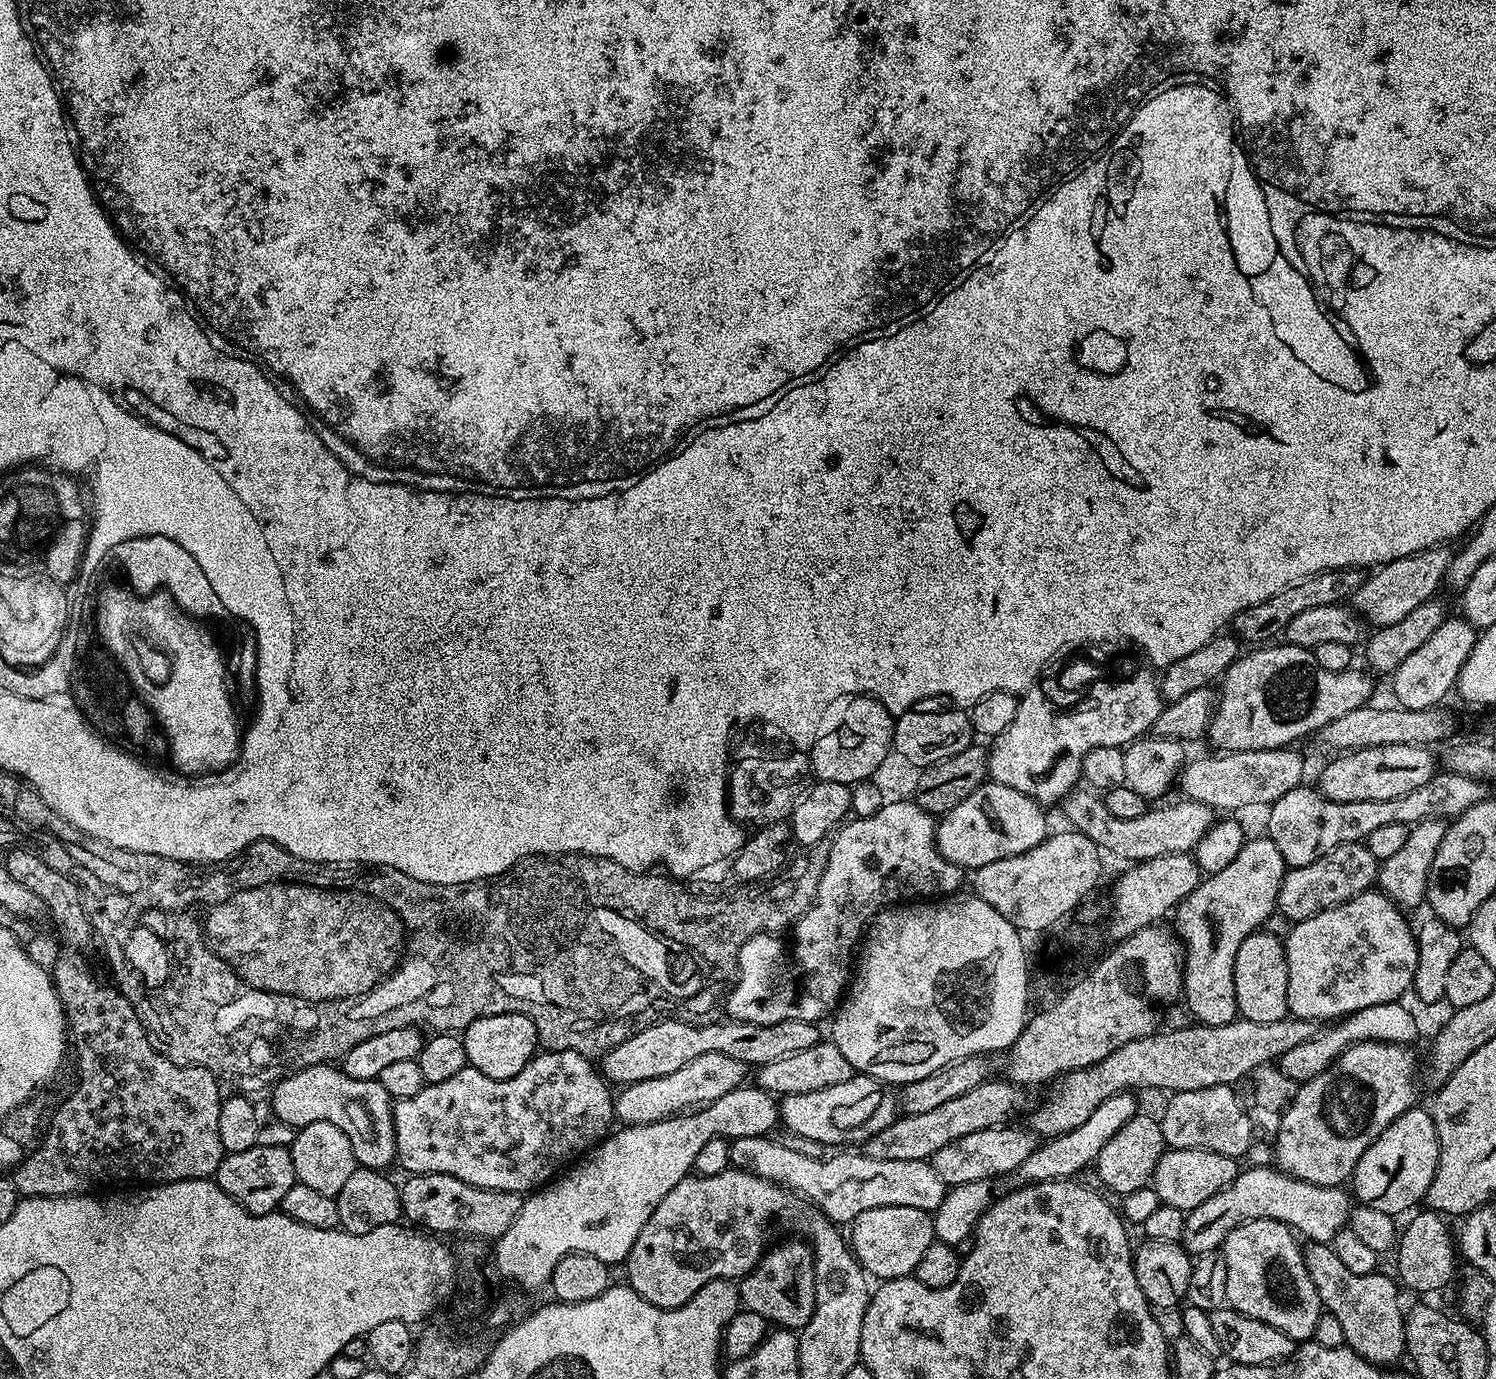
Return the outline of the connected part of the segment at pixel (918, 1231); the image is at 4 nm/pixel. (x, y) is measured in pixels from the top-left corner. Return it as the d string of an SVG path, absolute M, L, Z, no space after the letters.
M882 1206L863 1211L850 1225L850 1247L871 1277L879 1281L905 1279L915 1273L926 1249L935 1243L931 1213L916 1207Z

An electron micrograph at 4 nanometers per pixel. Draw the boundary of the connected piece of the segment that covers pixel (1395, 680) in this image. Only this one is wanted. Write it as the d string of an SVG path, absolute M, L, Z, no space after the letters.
M1449 618L1434 630L1434 635L1423 643L1414 654L1408 655L1402 666L1392 673L1390 683L1392 692L1396 695L1395 703L1406 710L1426 710L1443 705L1444 700L1456 687L1456 679L1470 658L1470 650L1474 650L1478 632L1463 618Z

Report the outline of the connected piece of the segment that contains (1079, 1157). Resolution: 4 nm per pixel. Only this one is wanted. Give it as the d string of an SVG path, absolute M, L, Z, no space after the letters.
M1132 1090L1114 1094L1106 1098L1106 1102L1102 1102L1102 1106L1098 1106L1098 1110L1094 1110L1094 1114L1090 1114L1090 1118L1086 1118L1086 1122L1082 1122L1078 1130L1070 1130L1061 1136L1045 1139L1036 1147L1034 1154L1030 1154L1030 1158L1026 1158L1022 1166L1018 1166L1018 1170L1014 1173L1015 1179L1020 1179L1017 1181L1025 1185L1079 1177L1081 1175L1079 1172L1087 1164L1088 1167L1095 1165L1102 1146L1106 1146L1106 1142L1110 1142L1110 1138L1114 1138L1114 1134L1118 1134L1118 1130L1122 1130L1122 1126L1126 1126L1130 1118L1138 1115L1136 1096L1137 1093Z

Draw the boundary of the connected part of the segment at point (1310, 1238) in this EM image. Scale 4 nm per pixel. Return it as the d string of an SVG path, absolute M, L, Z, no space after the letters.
M1248 1166L1245 1169L1245 1172L1244 1169L1237 1171L1230 1186L1218 1190L1214 1198L1206 1198L1202 1206L1194 1206L1185 1215L1182 1243L1193 1257L1217 1251L1235 1228L1251 1220L1277 1220L1287 1224L1305 1241L1331 1245L1336 1231L1345 1227L1352 1215L1354 1200L1343 1187L1311 1184L1286 1175L1275 1166Z

